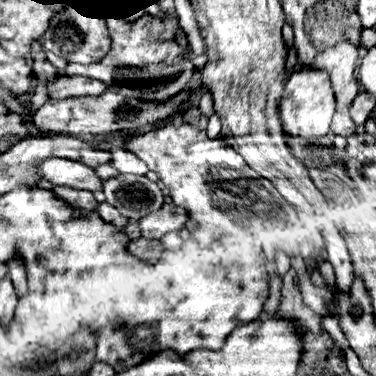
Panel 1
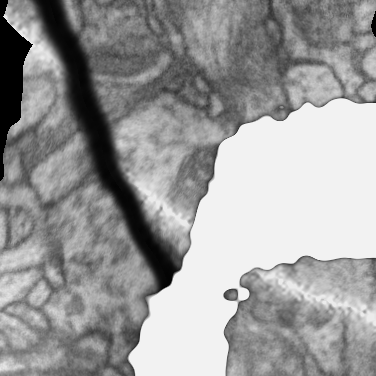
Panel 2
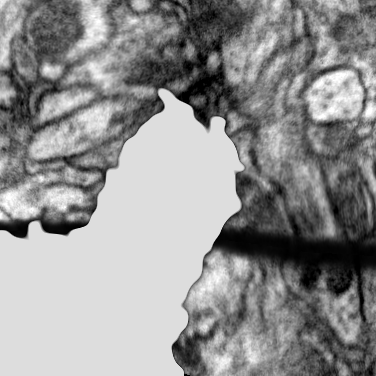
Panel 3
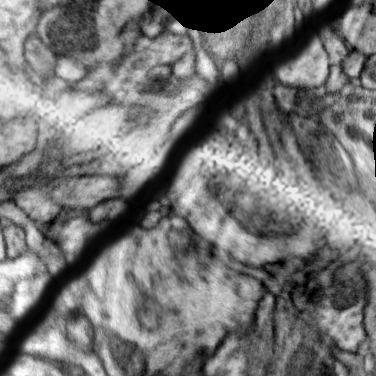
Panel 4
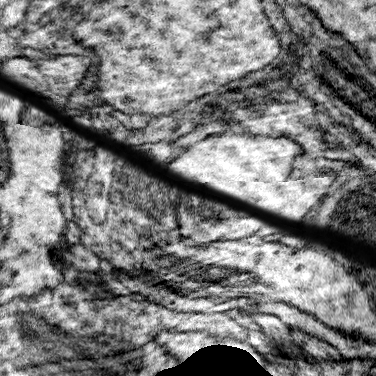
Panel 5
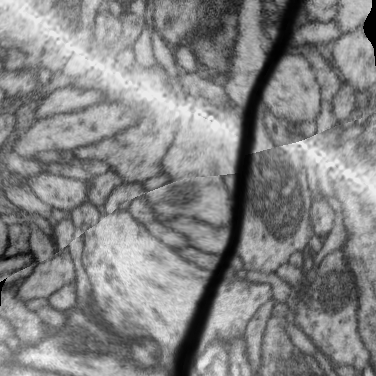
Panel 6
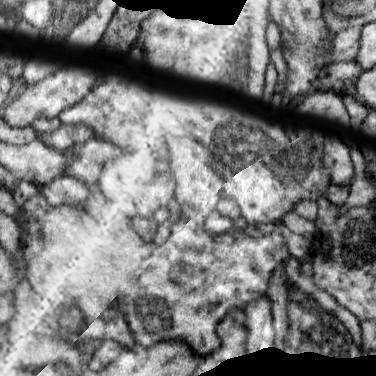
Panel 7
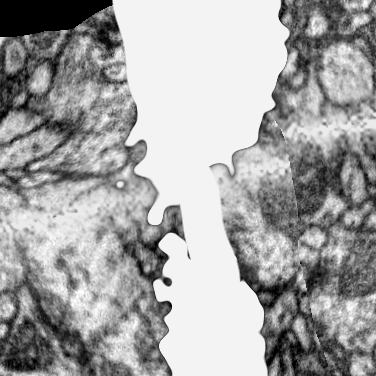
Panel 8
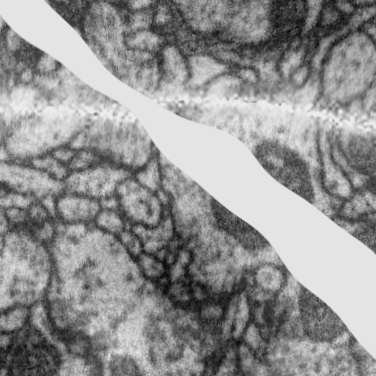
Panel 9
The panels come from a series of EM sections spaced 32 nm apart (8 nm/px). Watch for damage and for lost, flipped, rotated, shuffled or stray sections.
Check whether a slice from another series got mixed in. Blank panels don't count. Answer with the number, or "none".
5

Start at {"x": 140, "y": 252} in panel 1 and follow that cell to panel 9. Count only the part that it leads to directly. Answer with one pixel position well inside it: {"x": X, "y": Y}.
{"x": 152, "y": 269}

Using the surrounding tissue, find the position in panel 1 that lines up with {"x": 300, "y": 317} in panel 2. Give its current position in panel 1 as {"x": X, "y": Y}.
{"x": 338, "y": 308}

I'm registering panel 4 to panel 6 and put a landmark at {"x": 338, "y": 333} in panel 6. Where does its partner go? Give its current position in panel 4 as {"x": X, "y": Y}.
{"x": 344, "y": 324}

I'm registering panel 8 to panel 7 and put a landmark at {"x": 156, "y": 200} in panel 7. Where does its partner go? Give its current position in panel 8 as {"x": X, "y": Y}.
{"x": 159, "y": 230}

